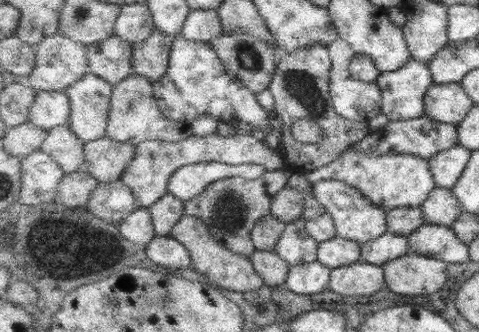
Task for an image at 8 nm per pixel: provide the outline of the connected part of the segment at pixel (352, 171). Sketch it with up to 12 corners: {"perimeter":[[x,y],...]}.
{"perimeter":[[345,150],[306,175],[358,188],[386,212],[437,188],[429,160]]}

